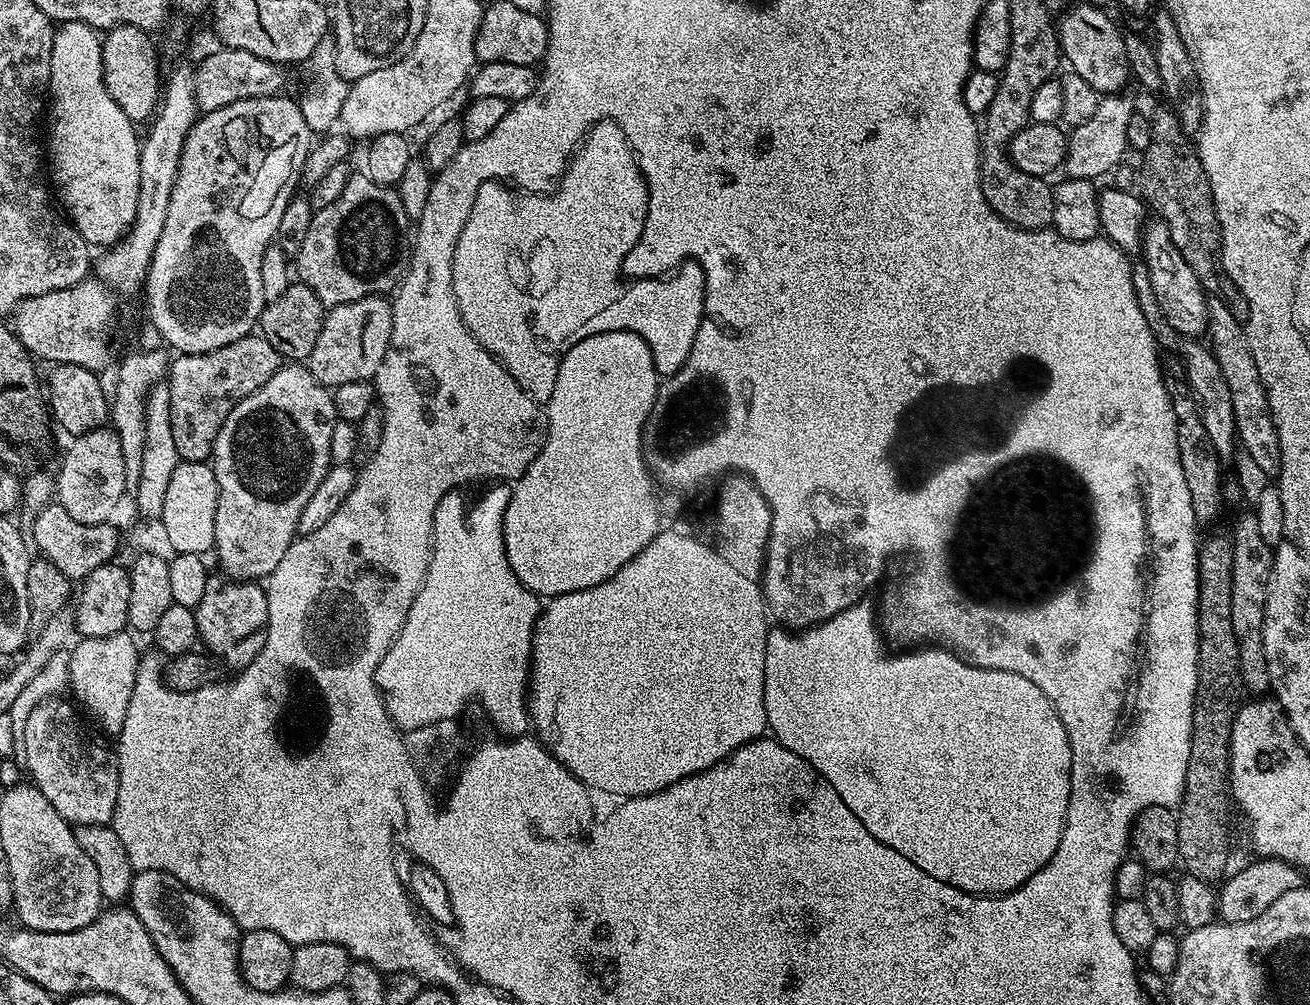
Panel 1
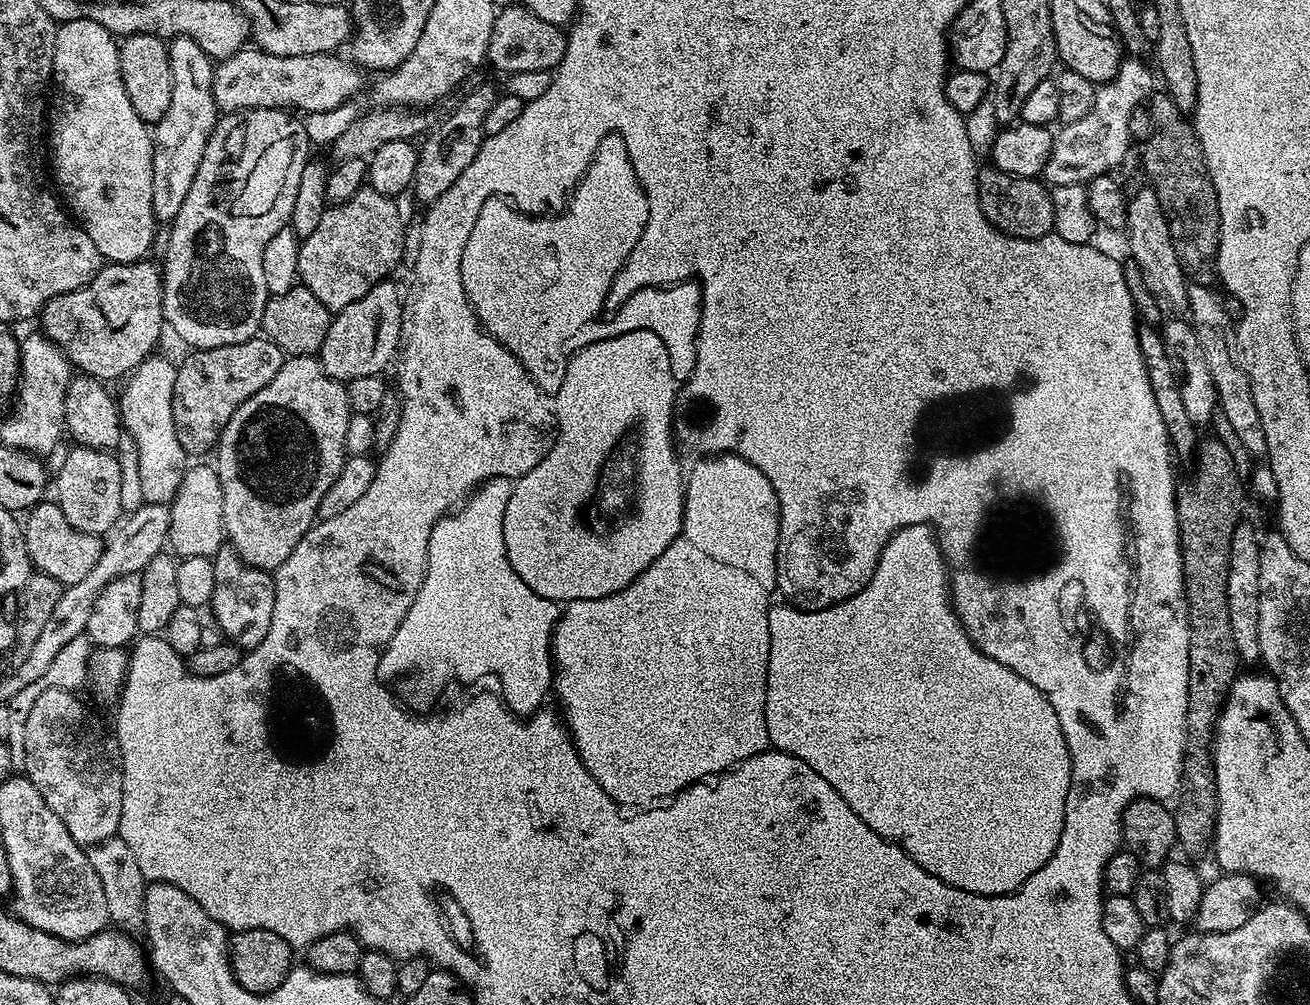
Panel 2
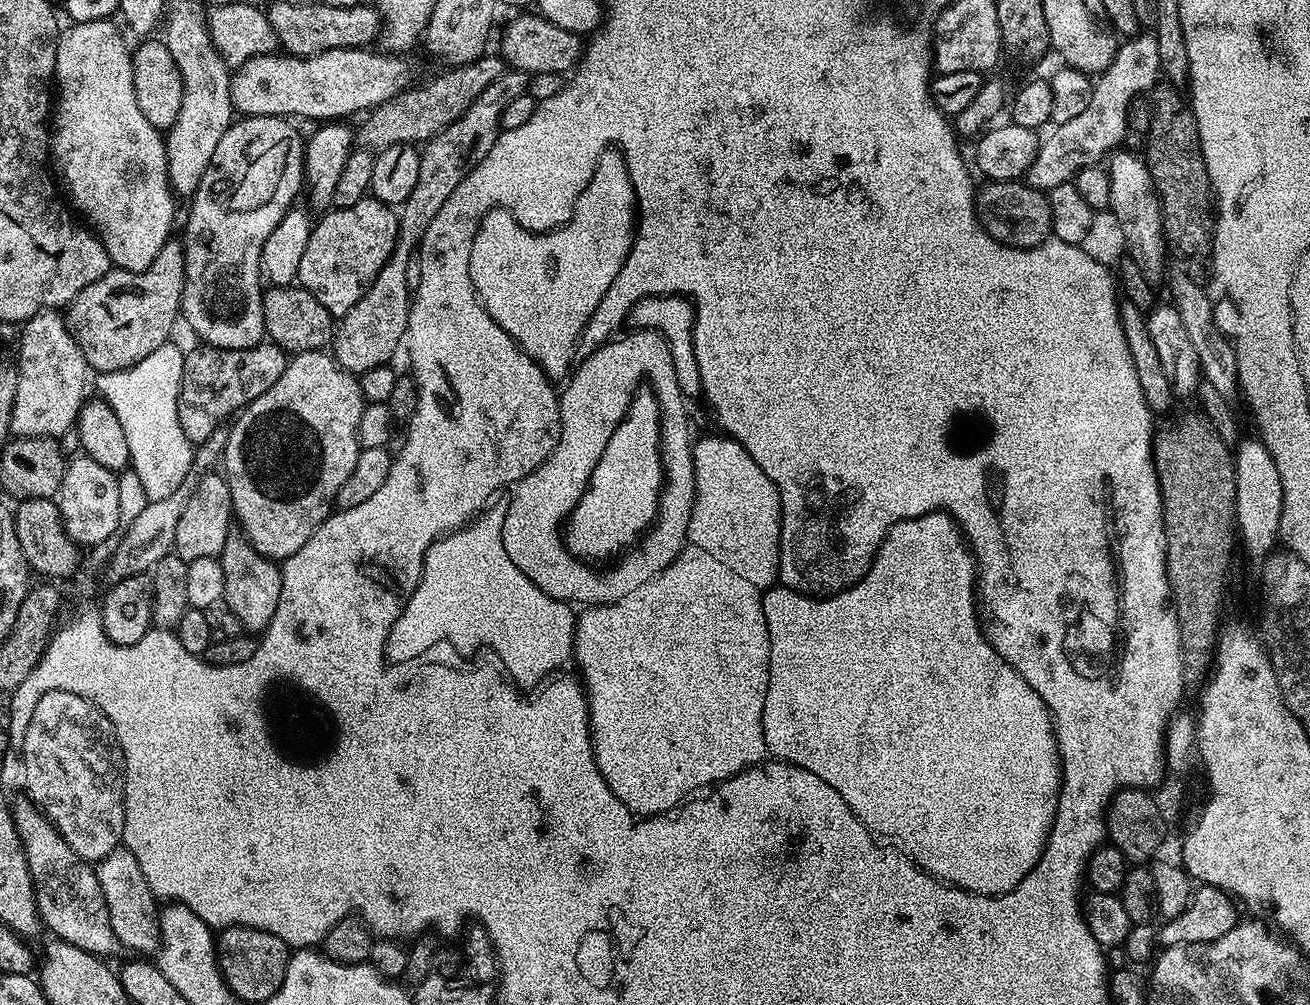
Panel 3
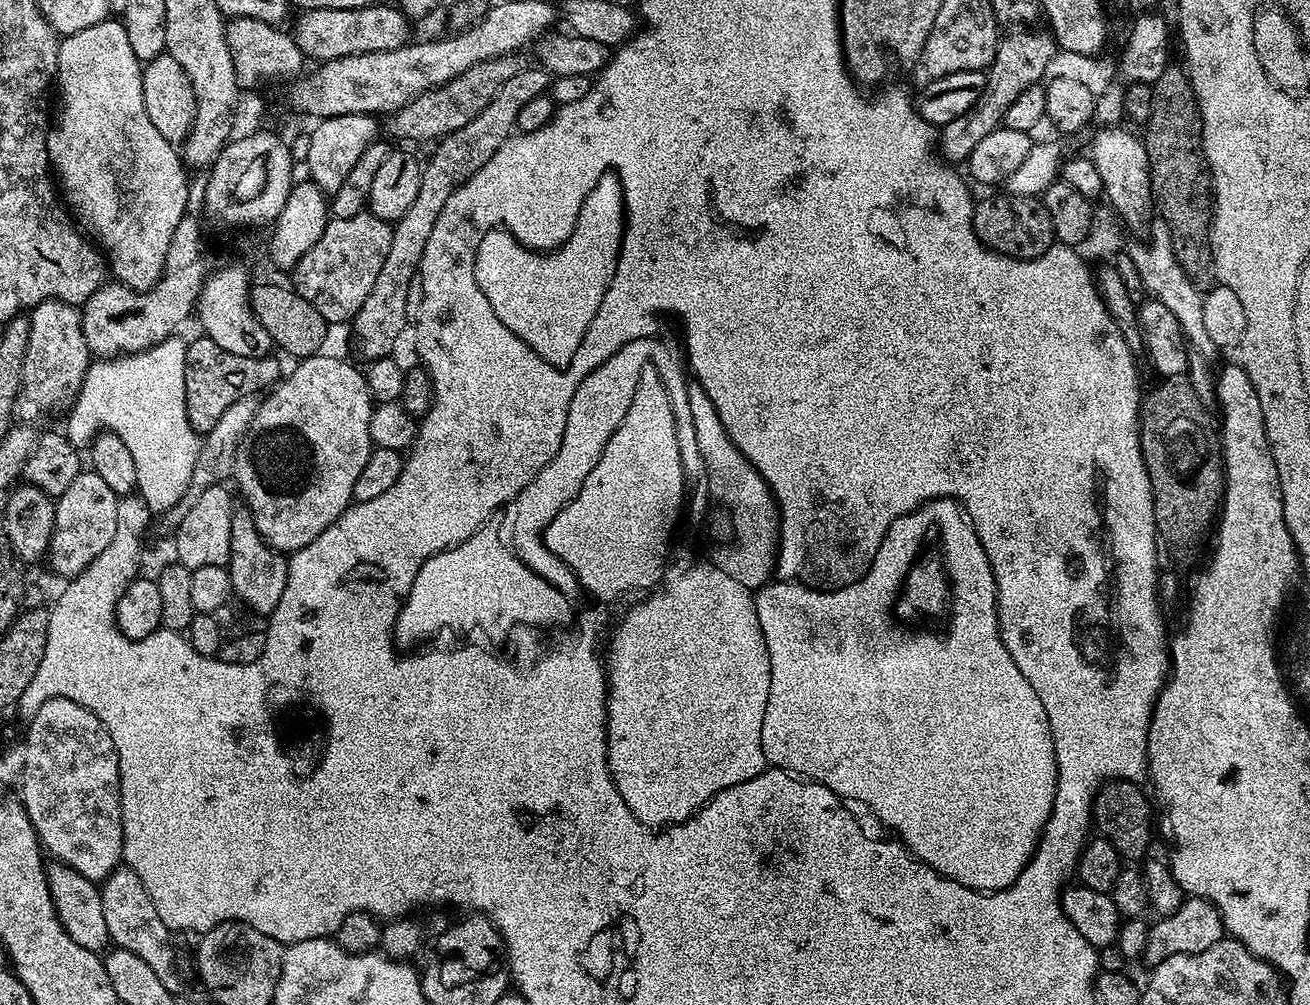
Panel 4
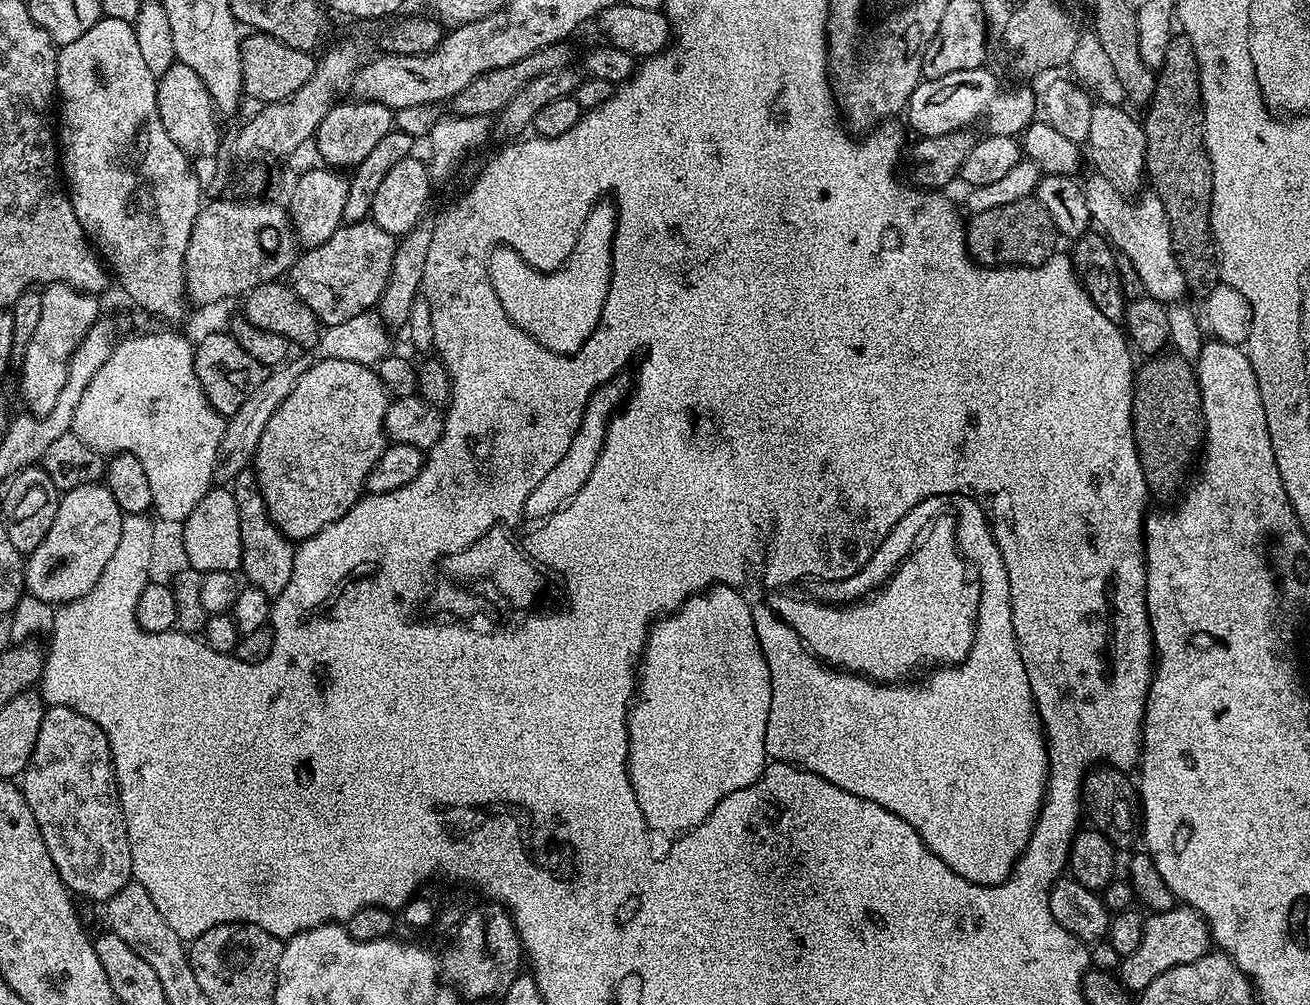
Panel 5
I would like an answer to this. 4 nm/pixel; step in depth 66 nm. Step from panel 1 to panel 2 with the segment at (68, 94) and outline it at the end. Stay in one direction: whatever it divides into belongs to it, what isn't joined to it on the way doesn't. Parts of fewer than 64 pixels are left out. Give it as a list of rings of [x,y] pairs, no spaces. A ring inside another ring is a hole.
[[[66,20],[56,29],[56,41],[54,42],[54,66],[52,67],[52,79],[54,88],[60,93],[56,96],[56,109],[51,109],[50,123],[46,128],[46,144],[50,149],[50,176],[66,205],[67,211],[78,221],[80,227],[90,234],[90,242],[98,246],[98,254],[105,261],[114,264],[135,264],[137,260],[143,260],[149,255],[152,248],[152,239],[156,236],[158,221],[152,209],[154,198],[154,162],[152,161],[152,132],[149,125],[134,110],[130,98],[124,89],[122,74],[120,73],[120,46],[117,37],[106,30],[106,26],[98,26],[93,20]]]

